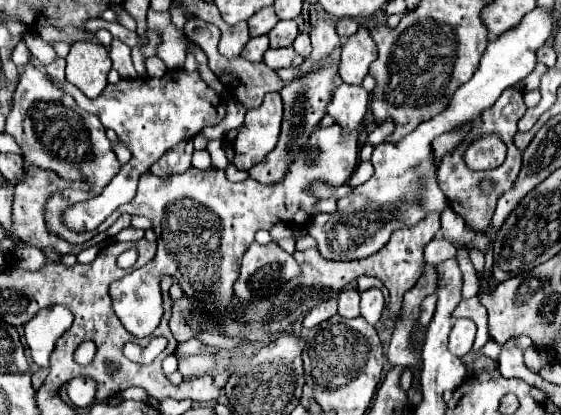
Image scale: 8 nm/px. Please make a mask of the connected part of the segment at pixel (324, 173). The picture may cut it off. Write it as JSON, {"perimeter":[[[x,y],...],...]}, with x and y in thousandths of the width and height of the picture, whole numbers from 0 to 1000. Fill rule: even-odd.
{"perimeter":[[[590,301],[590,306],[579,306],[579,311],[561,311],[551,330],[551,354],[569,354],[569,378],[565,378],[565,393],[558,398],[547,398],[544,393],[544,369],[537,369],[533,378],[526,378],[522,398],[515,398],[515,417],[508,422],[504,436],[497,441],[487,441],[487,446],[465,446],[458,441],[455,431],[437,431],[430,441],[412,441],[405,427],[401,427],[401,412],[394,407],[369,407],[369,412],[358,412],[358,407],[333,407],[330,417],[312,417],[308,427],[280,427],[273,417],[255,417],[248,427],[246,451],[242,470],[230,489],[223,489],[223,496],[216,496],[205,508],[205,518],[194,518],[187,528],[187,537],[180,537],[169,557],[155,557],[155,561],[134,561],[134,557],[123,557],[112,537],[109,537],[109,513],[116,508],[116,499],[123,499],[127,489],[134,484],[148,484],[148,480],[159,480],[162,465],[144,465],[144,460],[134,460],[134,455],[116,455],[109,465],[94,465],[94,475],[87,475],[84,494],[80,494],[80,533],[87,542],[87,557],[91,561],[102,561],[109,576],[137,590],[137,586],[152,586],[159,581],[169,561],[176,557],[187,557],[194,552],[205,528],[219,513],[230,513],[230,518],[255,518],[262,528],[273,533],[273,552],[276,552],[276,566],[280,566],[280,610],[273,619],[273,629],[266,629],[258,643],[223,663],[219,672],[209,672],[198,692],[194,692],[194,706],[201,701],[201,749],[209,754],[209,764],[219,773],[219,788],[237,802],[237,807],[262,807],[262,802],[273,802],[280,793],[280,778],[283,778],[283,754],[287,754],[287,701],[283,701],[283,672],[291,663],[305,663],[316,672],[316,682],[323,687],[326,706],[333,716],[348,716],[351,725],[365,725],[365,730],[376,730],[376,740],[394,754],[394,759],[405,759],[412,749],[412,716],[415,716],[415,682],[422,677],[426,667],[426,643],[430,643],[430,619],[433,610],[444,600],[444,590],[451,586],[451,566],[462,557],[462,552],[483,552],[490,537],[512,537],[519,547],[544,547],[544,537],[551,537],[558,528],[558,513],[561,513],[561,489],[569,484],[554,460],[551,460],[551,446],[561,441],[561,436],[576,436],[590,451],[604,451],[611,446],[626,417],[633,412],[633,398],[636,398],[636,378],[640,378],[640,359],[636,359],[636,330],[640,330],[640,316],[647,306],[640,306],[633,320],[626,325],[615,325],[608,320],[608,306],[604,301]]]}

